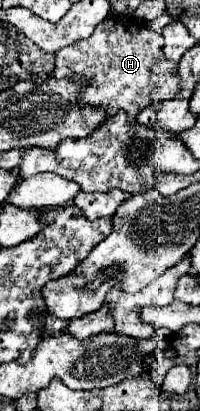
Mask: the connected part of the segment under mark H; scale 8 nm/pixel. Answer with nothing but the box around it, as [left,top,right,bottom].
[53,18,179,122]

